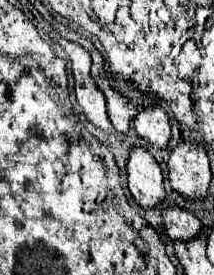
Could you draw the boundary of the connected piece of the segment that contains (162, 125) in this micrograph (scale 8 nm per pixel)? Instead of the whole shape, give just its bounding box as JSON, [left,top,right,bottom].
[133,106,171,148]

